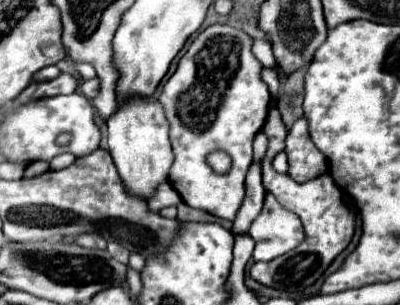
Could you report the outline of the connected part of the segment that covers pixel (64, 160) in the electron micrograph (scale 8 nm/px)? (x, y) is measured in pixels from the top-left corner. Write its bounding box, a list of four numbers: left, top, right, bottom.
[50,154,76,170]

